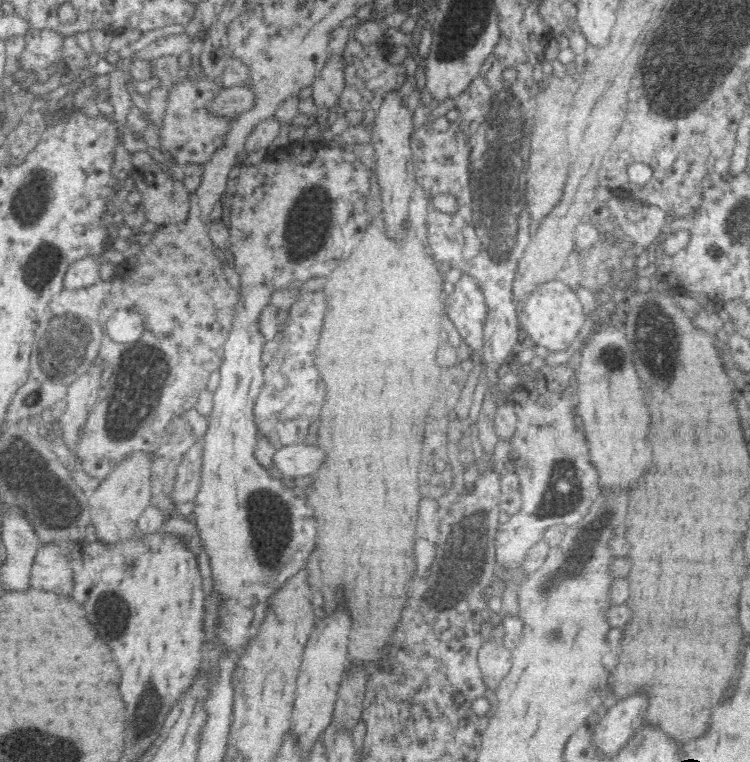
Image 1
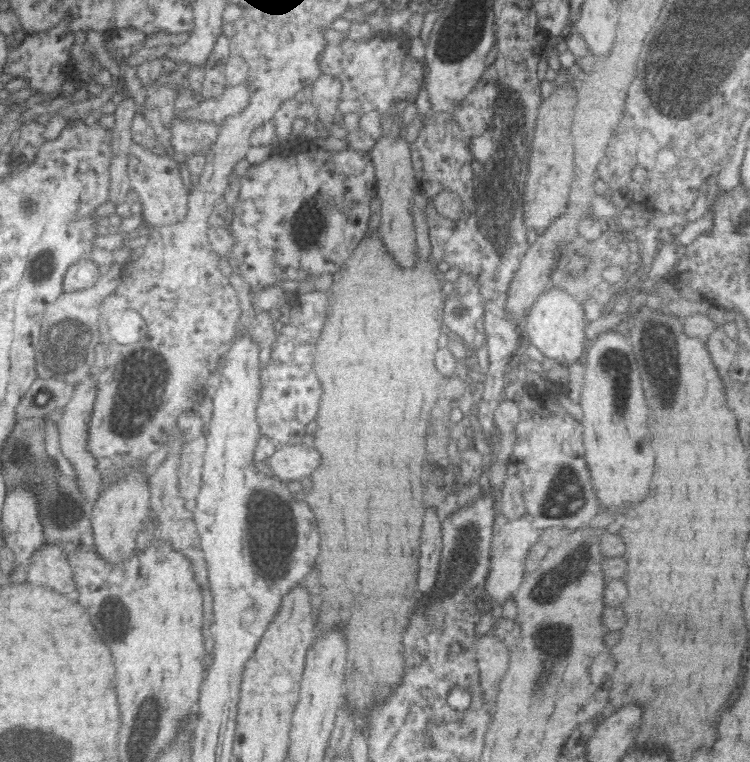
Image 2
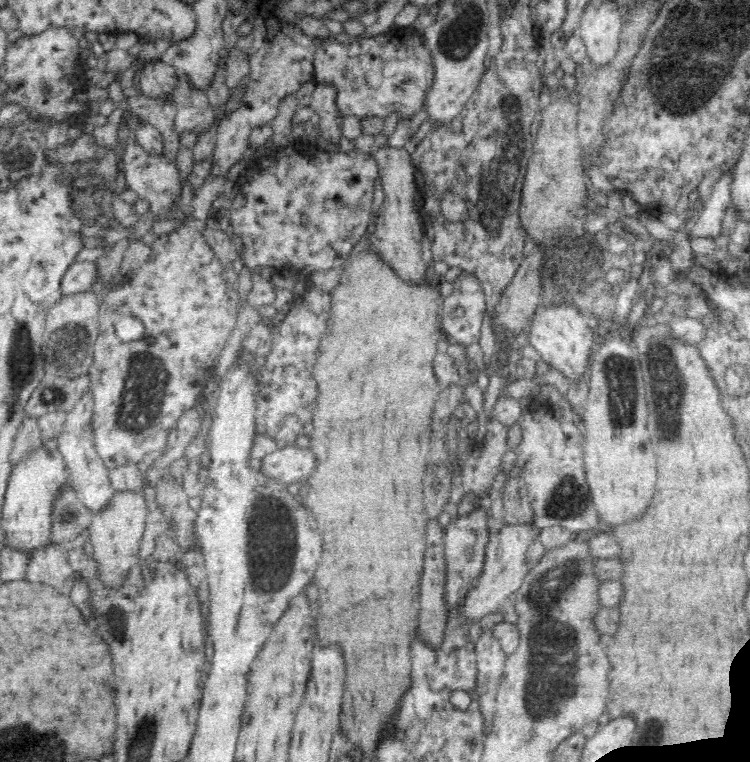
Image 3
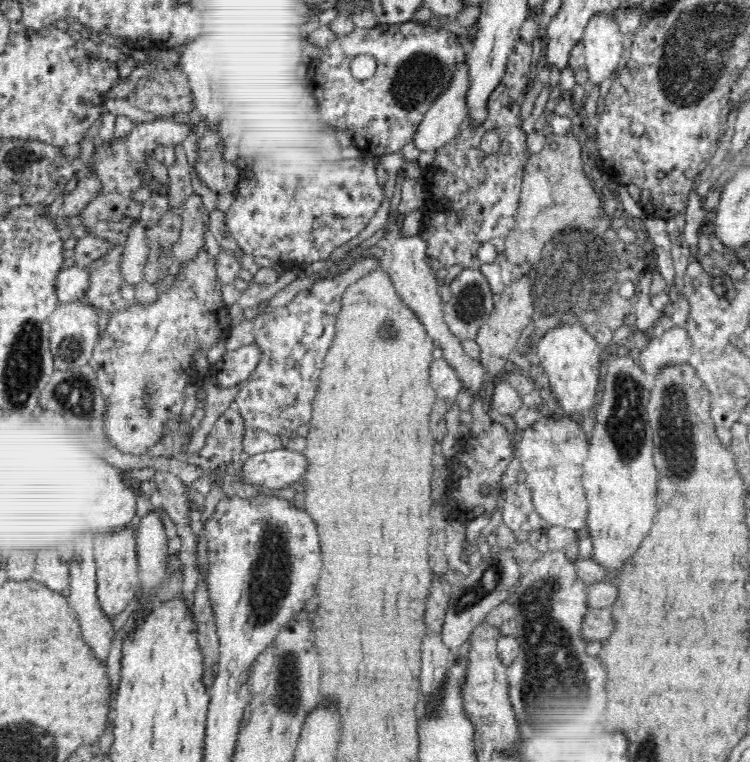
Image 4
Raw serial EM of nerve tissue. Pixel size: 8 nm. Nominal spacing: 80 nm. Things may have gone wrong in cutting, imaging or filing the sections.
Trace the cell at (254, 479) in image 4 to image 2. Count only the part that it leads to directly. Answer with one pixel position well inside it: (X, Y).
(291, 463)

